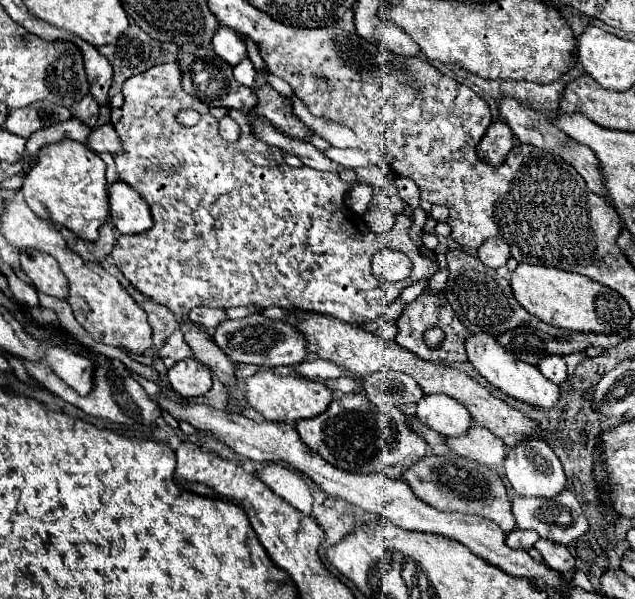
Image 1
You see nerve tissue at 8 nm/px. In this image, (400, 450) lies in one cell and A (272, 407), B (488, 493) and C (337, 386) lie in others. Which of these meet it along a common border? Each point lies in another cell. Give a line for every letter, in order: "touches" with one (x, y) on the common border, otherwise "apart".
A: touches (318, 414)
B: touches (413, 463)
C: touches (348, 393)

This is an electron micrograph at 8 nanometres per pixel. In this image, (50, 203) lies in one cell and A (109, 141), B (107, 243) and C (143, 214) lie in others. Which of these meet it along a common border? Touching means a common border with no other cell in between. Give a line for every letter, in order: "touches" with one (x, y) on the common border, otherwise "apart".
A: touches (92, 149)
B: touches (79, 236)
C: touches (107, 200)

